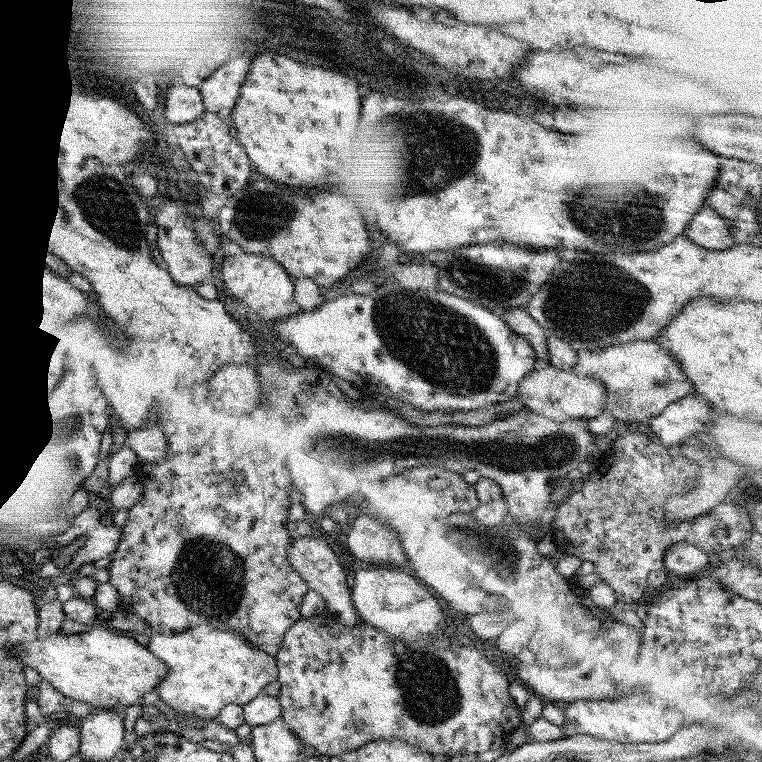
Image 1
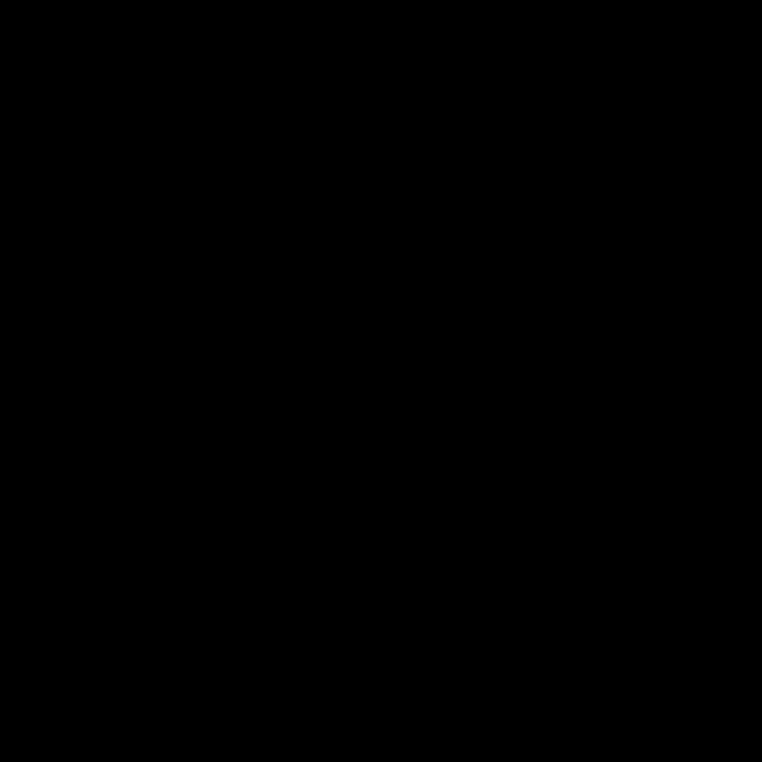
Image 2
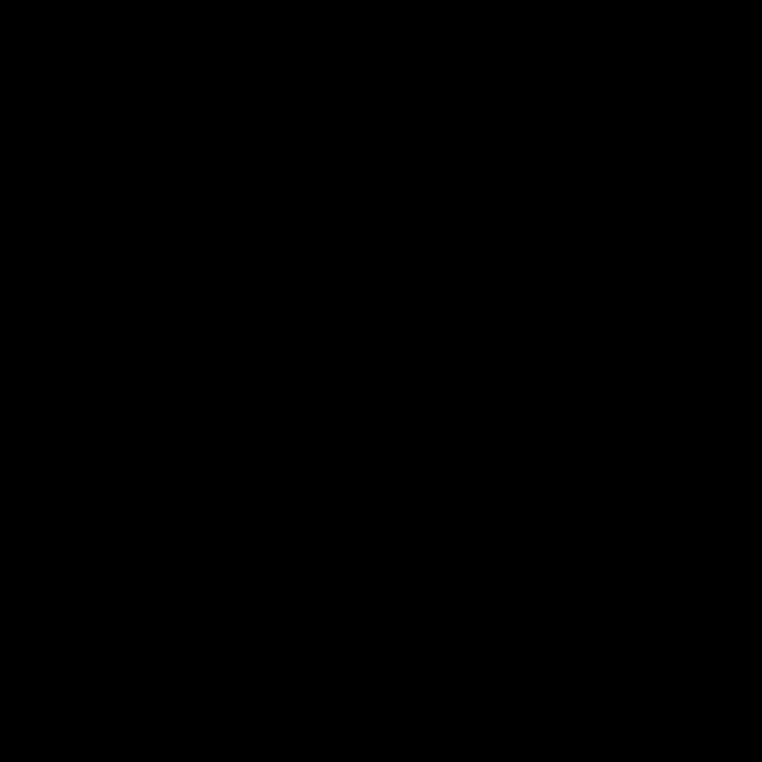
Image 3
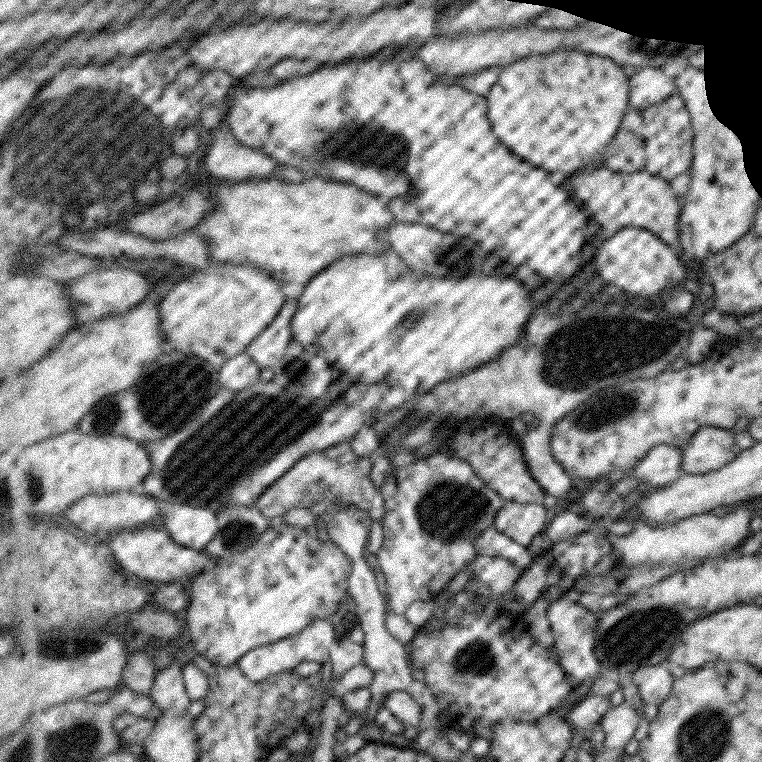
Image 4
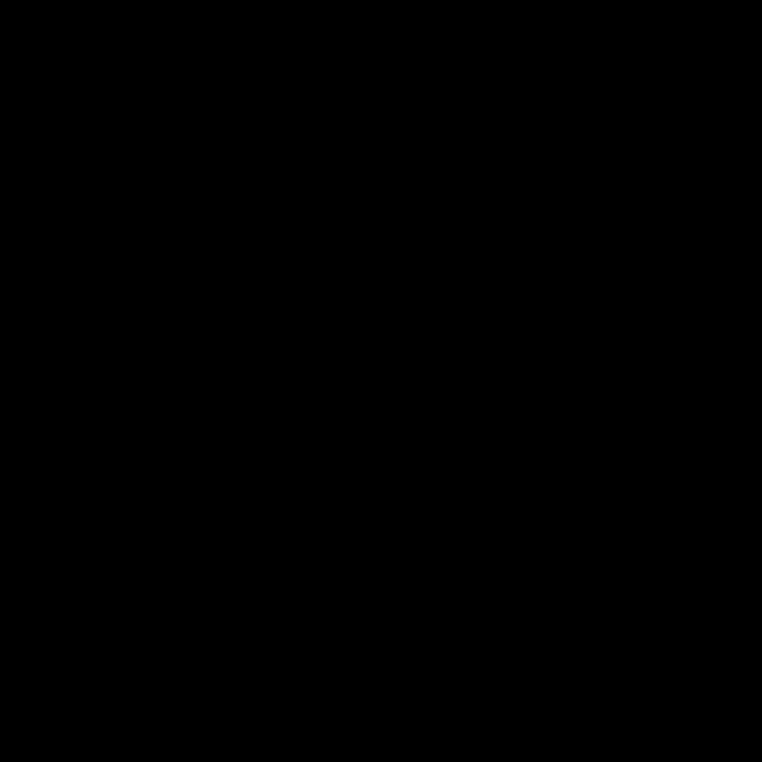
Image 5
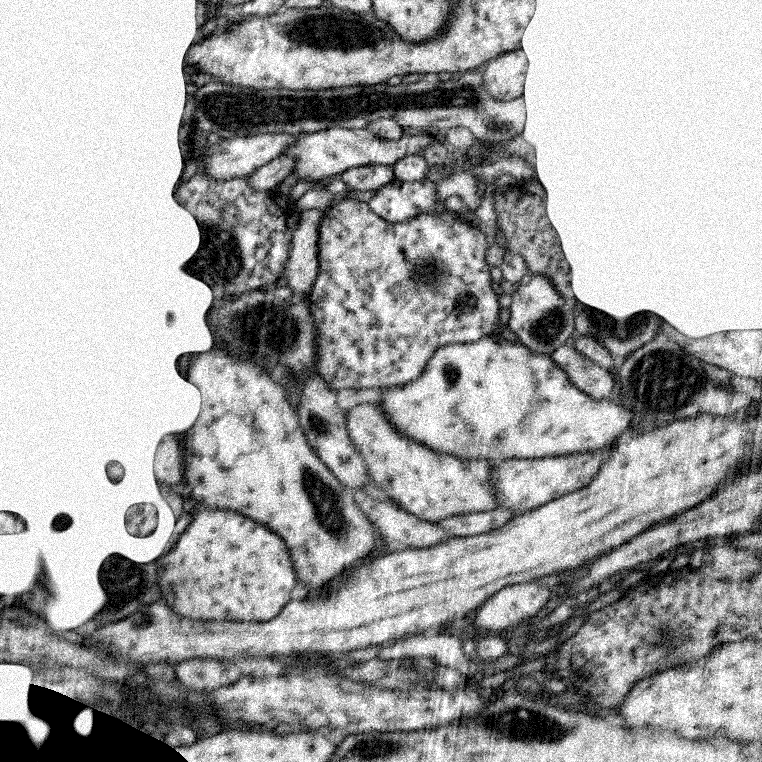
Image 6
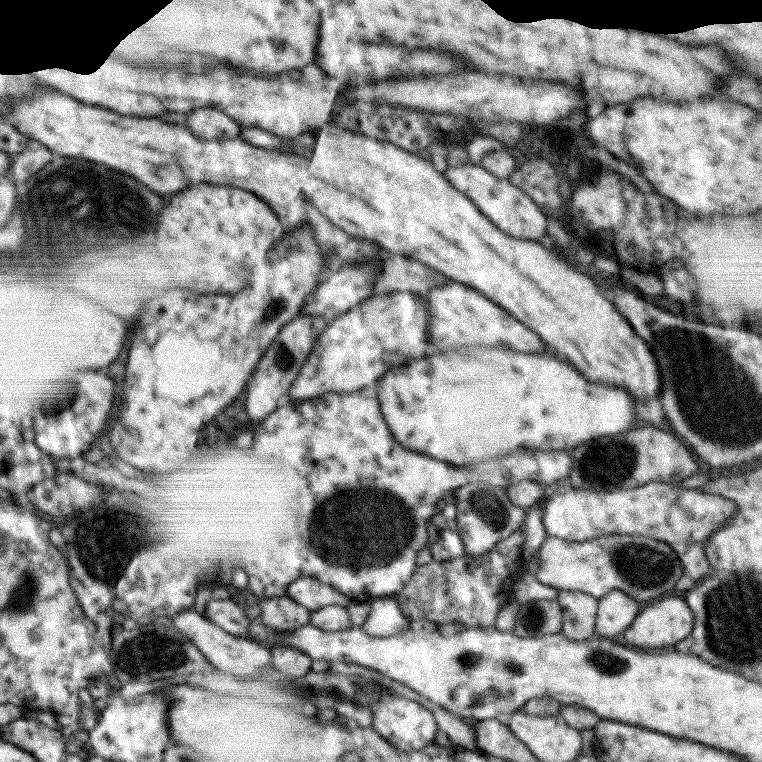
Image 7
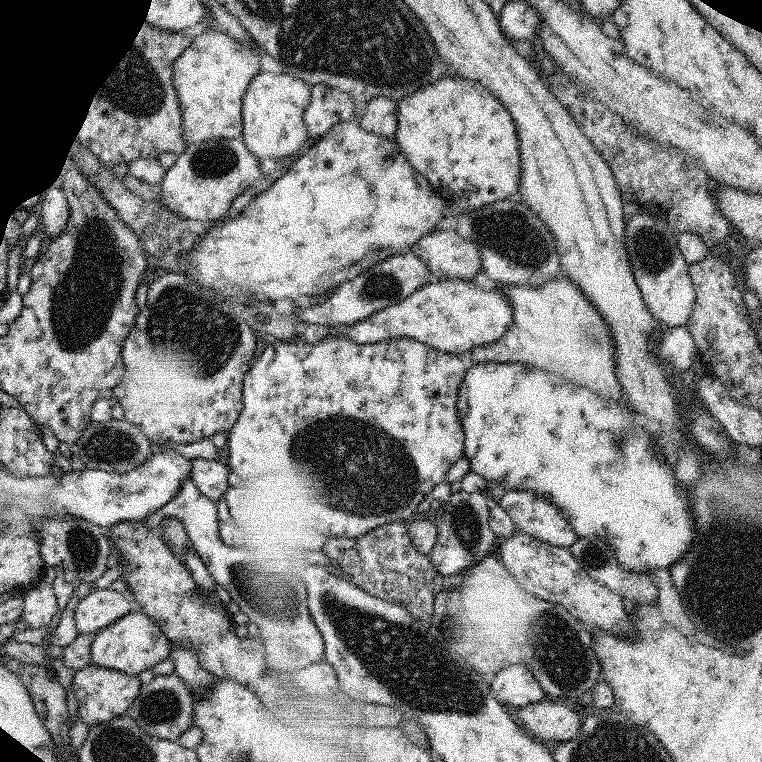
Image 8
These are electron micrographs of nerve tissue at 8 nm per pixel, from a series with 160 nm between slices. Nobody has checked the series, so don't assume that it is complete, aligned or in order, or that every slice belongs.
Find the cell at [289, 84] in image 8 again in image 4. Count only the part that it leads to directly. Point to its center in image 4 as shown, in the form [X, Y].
[639, 201]

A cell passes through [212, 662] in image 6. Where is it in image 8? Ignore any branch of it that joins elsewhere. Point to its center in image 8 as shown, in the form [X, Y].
[517, 19]

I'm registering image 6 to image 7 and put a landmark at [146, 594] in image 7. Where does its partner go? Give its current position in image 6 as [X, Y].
[225, 166]

